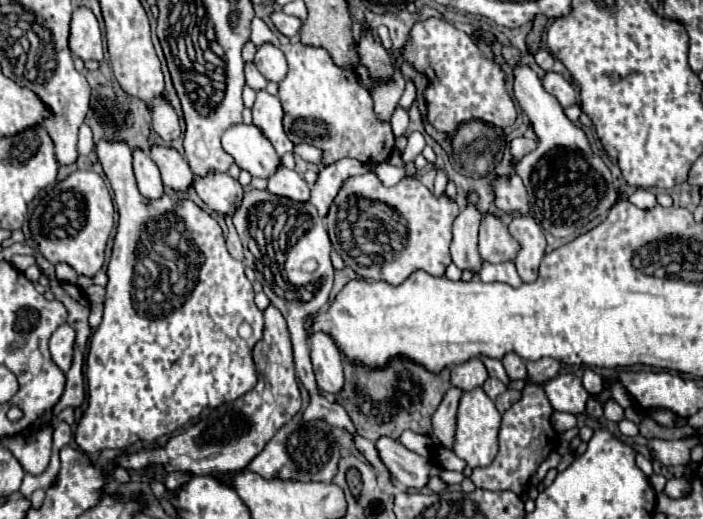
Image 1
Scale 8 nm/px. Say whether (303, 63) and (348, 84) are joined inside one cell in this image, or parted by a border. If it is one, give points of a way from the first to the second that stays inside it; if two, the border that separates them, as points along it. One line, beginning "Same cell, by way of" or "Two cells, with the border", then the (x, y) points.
Same cell, by way of (323, 80)

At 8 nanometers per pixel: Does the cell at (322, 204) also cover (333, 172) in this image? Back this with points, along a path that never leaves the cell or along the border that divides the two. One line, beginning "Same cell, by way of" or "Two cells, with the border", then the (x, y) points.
Same cell, by way of (325, 185)

